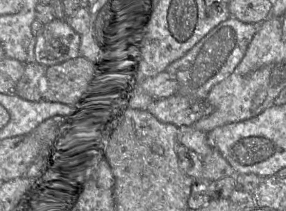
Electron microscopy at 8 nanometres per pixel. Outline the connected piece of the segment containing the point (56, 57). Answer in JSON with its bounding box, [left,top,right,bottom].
[36,18,82,66]

